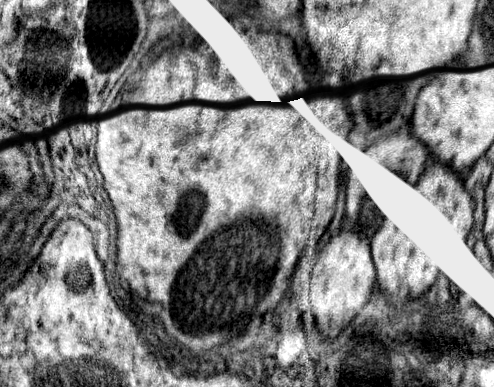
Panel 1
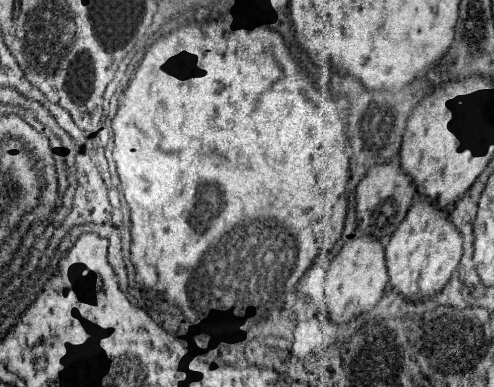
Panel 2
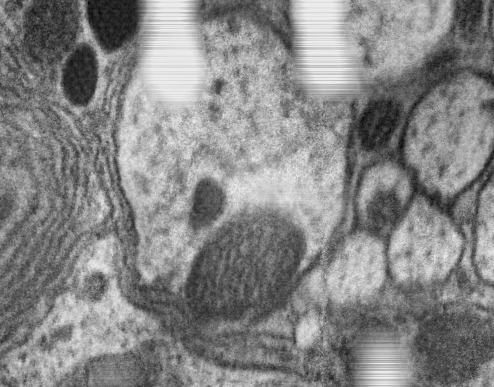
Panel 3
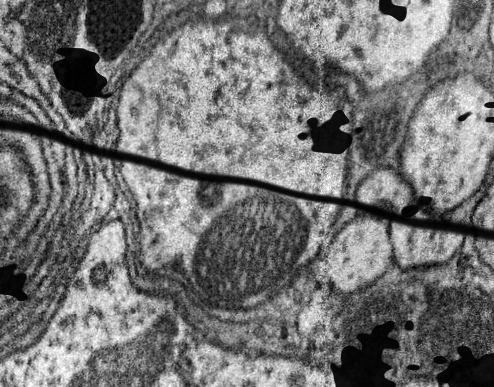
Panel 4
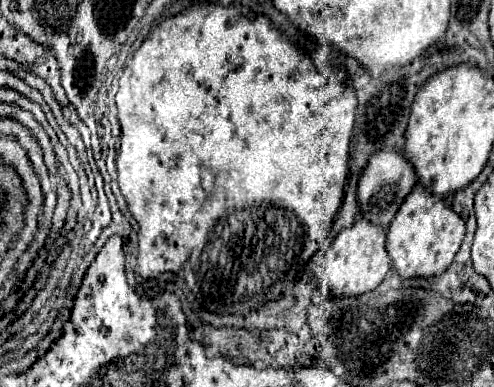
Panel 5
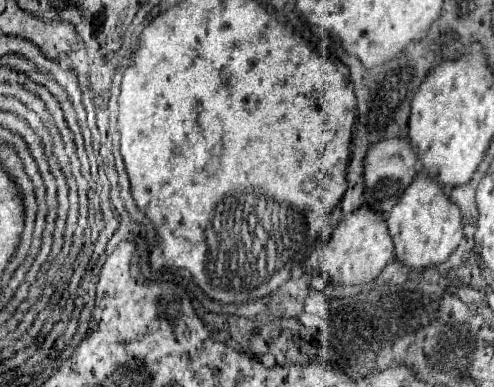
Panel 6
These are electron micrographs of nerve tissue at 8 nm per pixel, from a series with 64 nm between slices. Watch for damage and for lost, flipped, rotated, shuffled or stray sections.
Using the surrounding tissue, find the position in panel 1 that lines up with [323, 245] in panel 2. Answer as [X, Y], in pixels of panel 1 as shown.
[310, 235]

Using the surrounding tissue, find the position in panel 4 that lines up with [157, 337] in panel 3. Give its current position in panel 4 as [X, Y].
[160, 324]

